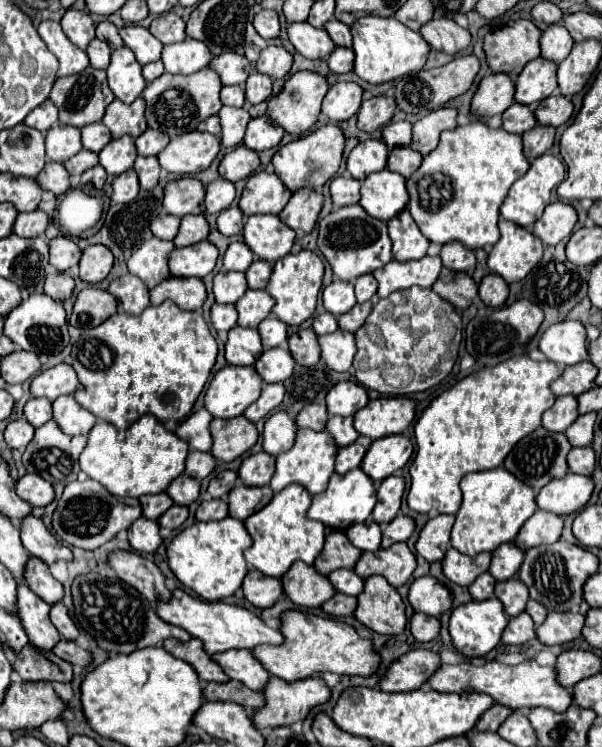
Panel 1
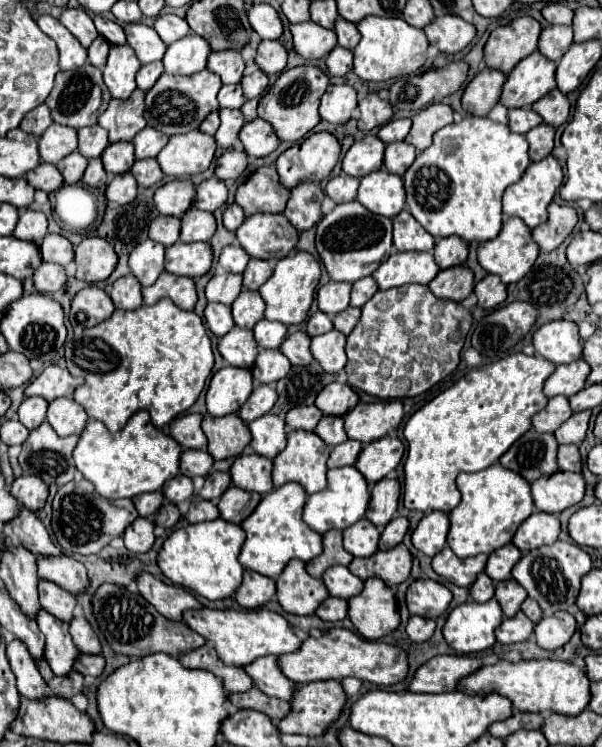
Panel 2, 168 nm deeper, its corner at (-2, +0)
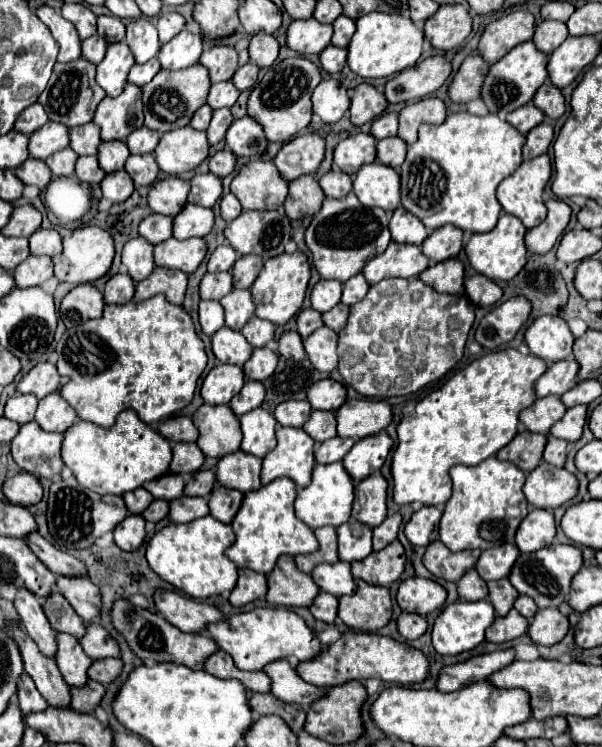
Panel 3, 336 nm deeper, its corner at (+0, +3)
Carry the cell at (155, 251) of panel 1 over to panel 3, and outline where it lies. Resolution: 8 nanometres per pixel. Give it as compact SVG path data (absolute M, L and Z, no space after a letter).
M136 236L128 244L124 244L122 264L126 266L134 282L144 280L154 270L154 246L142 236Z

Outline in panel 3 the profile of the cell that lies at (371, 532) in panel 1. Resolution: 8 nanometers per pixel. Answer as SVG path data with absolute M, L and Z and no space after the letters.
M348 520L338 528L338 556L342 562L364 560L372 552L372 528L358 520Z

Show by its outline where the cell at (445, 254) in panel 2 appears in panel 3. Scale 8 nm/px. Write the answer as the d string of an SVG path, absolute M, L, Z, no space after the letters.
M446 224L444 228L436 228L424 242L422 252L434 264L448 258L456 258L462 250L462 230Z

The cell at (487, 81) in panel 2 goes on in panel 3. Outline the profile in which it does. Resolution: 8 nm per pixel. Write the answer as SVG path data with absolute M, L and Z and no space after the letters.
M466 56L448 88L450 100L470 102L478 98L486 72L488 72L488 62L484 62L482 56Z

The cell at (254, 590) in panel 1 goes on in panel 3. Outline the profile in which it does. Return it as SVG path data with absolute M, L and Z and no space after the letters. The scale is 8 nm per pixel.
M238 568L238 582L230 594L230 604L240 608L266 594L266 576L248 568Z

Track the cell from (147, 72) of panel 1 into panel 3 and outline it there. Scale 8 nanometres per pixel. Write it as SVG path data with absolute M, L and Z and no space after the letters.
M156 58L148 60L146 64L134 64L128 74L128 82L136 84L136 86L144 86L158 74L158 70L160 70L160 64Z

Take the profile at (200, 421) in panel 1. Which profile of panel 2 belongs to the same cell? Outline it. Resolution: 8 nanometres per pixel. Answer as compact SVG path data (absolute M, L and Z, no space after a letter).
M188 413L182 417L176 417L170 423L170 435L182 445L182 449L206 449L206 435L200 427L202 415L200 413Z

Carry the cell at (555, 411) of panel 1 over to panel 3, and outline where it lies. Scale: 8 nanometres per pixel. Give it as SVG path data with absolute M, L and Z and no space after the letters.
M546 396L538 398L530 408L520 412L520 424L538 434L548 434L552 424L558 422L566 412L566 406L558 396Z

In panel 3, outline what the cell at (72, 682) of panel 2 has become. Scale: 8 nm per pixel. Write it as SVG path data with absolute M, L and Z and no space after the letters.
M88 680L84 688L72 688L72 708L76 712L92 714L94 708L102 702L106 688L94 680Z

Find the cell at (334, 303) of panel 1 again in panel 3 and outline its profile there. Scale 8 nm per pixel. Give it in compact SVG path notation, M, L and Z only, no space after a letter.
M318 280L316 286L312 288L310 302L312 308L318 312L328 312L340 302L342 296L342 284L336 280Z

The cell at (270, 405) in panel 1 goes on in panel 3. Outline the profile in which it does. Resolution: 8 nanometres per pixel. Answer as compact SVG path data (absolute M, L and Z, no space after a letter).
M246 382L244 388L240 390L240 394L236 394L230 402L230 408L234 410L236 416L242 416L254 408L258 408L264 400L264 386L262 382Z

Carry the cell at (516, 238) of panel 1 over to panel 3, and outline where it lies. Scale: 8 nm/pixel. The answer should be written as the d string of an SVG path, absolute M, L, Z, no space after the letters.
M502 214L494 230L484 234L472 234L470 240L464 244L470 266L478 274L484 274L490 280L512 280L526 264L528 250L524 244L524 234L526 234L526 228L516 216Z

